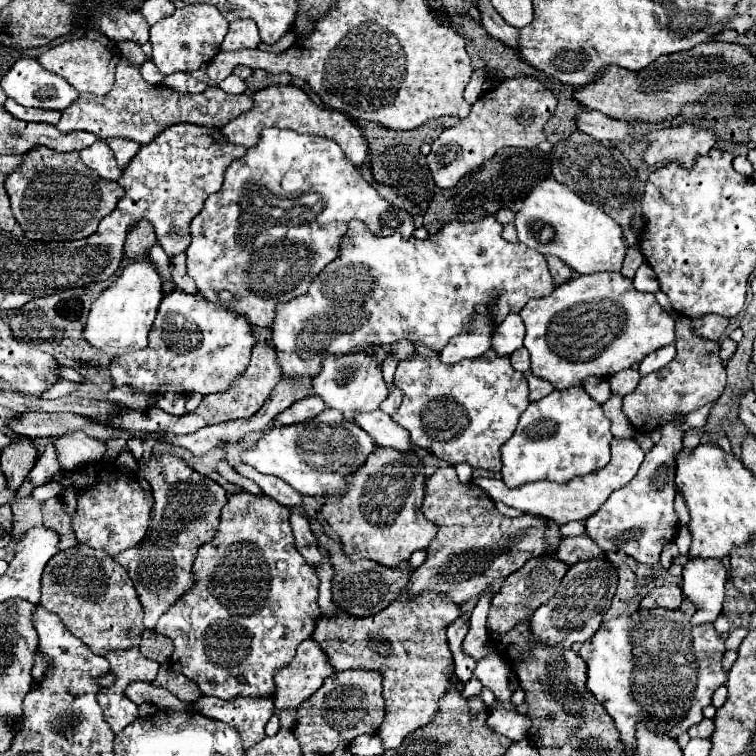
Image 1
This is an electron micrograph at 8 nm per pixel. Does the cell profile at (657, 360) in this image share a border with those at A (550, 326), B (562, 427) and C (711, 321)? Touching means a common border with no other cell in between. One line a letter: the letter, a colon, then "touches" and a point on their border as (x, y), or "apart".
A: touches (656, 350)
B: apart
C: apart

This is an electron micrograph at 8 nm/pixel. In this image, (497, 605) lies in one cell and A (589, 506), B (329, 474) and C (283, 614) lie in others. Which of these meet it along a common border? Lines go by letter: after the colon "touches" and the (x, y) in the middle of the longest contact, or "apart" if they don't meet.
A: apart
B: apart
C: apart

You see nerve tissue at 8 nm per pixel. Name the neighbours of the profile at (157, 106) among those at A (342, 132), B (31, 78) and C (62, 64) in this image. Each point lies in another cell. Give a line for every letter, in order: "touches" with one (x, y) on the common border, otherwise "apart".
A: touches (240, 115)
B: touches (72, 103)
C: touches (112, 85)

